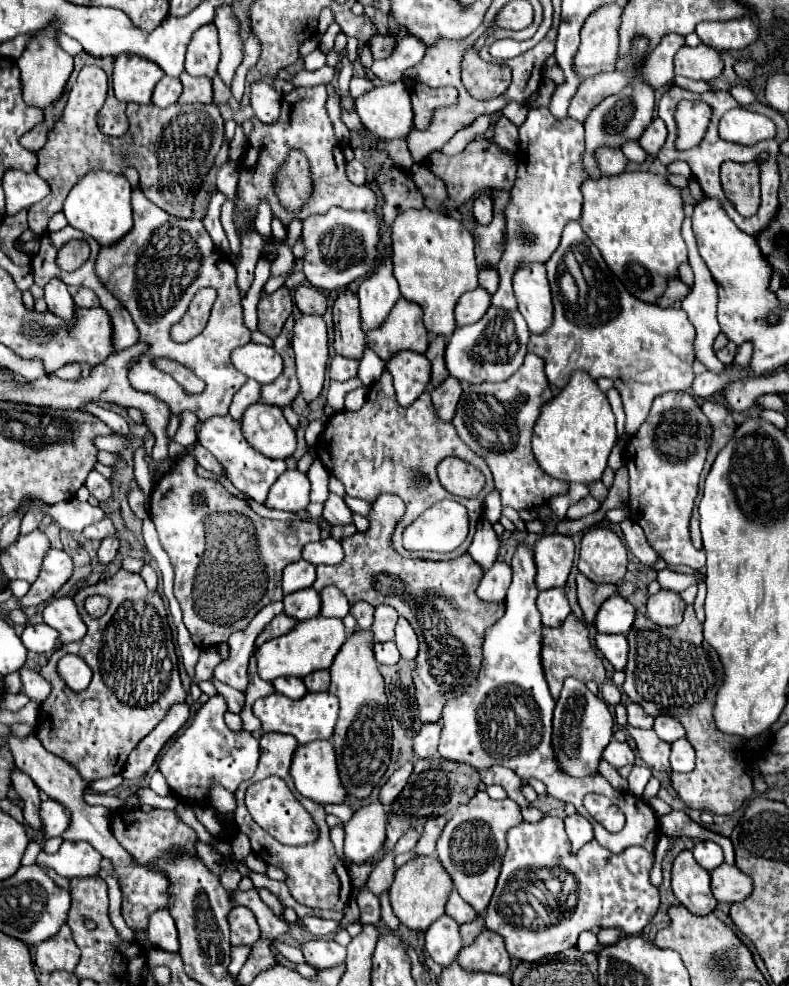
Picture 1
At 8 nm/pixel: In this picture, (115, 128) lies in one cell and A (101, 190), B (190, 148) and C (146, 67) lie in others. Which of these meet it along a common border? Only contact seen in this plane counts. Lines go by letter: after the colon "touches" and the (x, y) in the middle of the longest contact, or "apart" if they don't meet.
A: apart
B: touches (100, 127)
C: touches (118, 99)

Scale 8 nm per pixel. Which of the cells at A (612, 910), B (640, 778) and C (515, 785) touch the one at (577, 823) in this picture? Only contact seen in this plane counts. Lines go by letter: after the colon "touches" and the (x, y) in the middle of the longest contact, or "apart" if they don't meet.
A: touches (569, 838)
B: apart
C: apart

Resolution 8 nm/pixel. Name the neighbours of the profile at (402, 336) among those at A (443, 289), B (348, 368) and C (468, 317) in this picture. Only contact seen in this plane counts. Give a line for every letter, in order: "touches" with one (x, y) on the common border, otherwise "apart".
A: touches (422, 313)
B: apart
C: apart

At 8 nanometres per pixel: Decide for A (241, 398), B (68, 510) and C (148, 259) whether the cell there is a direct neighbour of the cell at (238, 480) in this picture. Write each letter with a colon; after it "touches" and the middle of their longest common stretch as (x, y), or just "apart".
A: touches (233, 416)
B: apart
C: touches (214, 415)

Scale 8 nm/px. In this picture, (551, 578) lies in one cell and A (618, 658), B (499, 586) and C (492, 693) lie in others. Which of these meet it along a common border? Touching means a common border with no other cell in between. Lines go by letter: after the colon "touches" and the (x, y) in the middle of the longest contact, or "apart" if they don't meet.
A: apart
B: apart
C: touches (535, 568)

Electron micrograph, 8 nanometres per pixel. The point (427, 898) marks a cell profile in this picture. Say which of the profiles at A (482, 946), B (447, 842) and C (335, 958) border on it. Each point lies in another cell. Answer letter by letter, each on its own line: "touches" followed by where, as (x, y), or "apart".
A: apart
B: touches (445, 870)
C: apart

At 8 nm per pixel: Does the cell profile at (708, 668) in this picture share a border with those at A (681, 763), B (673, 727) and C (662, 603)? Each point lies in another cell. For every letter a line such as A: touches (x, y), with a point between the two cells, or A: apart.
A: touches (694, 757)
B: touches (675, 719)
C: touches (662, 625)

